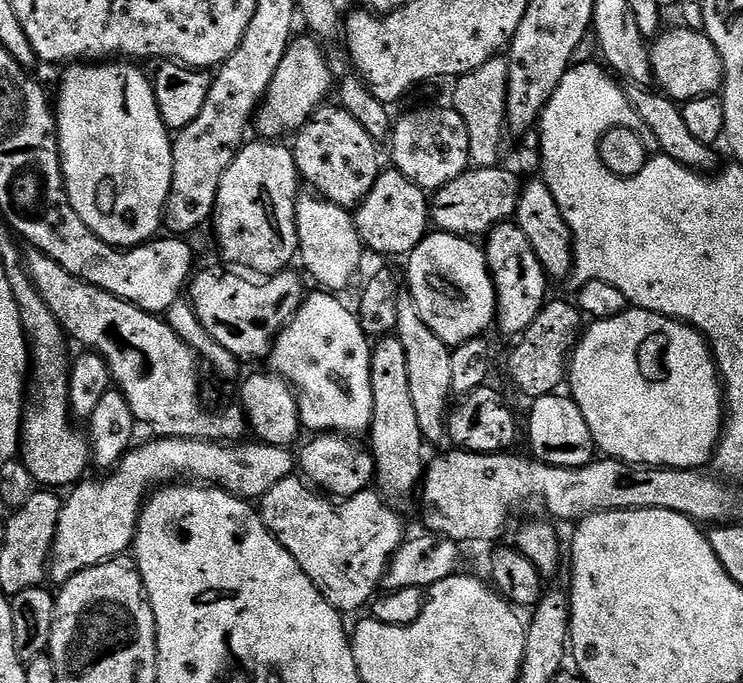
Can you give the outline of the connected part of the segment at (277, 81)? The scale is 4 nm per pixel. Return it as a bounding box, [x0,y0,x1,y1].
[254,35,334,142]

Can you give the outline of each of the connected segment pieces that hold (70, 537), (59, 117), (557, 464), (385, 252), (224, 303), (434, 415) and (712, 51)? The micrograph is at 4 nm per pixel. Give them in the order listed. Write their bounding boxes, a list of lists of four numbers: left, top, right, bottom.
[[47,438,294,586],[54,62,172,250],[526,394,597,468],[354,170,430,258],[186,268,306,361],[394,290,453,445],[650,26,724,102]]

